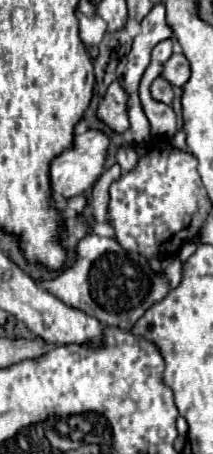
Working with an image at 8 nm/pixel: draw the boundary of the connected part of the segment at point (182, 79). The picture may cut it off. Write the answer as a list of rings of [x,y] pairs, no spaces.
[[[172,53],[172,57],[162,67],[162,77],[166,77],[172,85],[182,87],[190,77],[190,65],[182,53]]]

